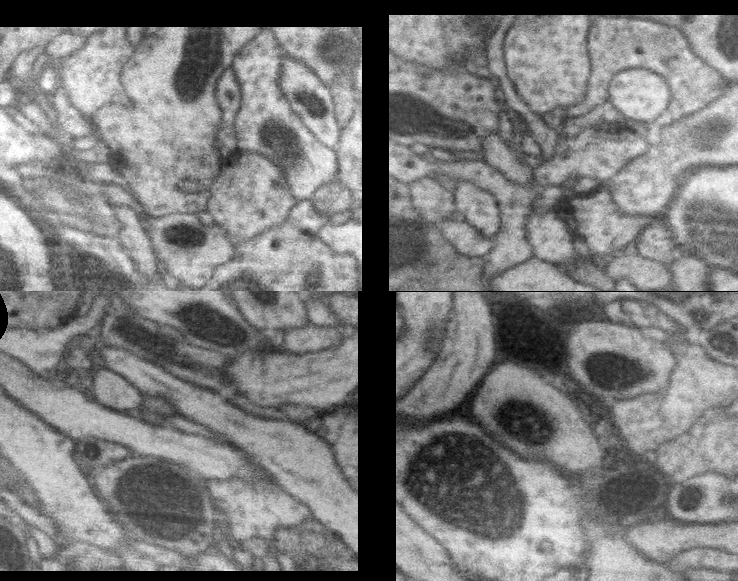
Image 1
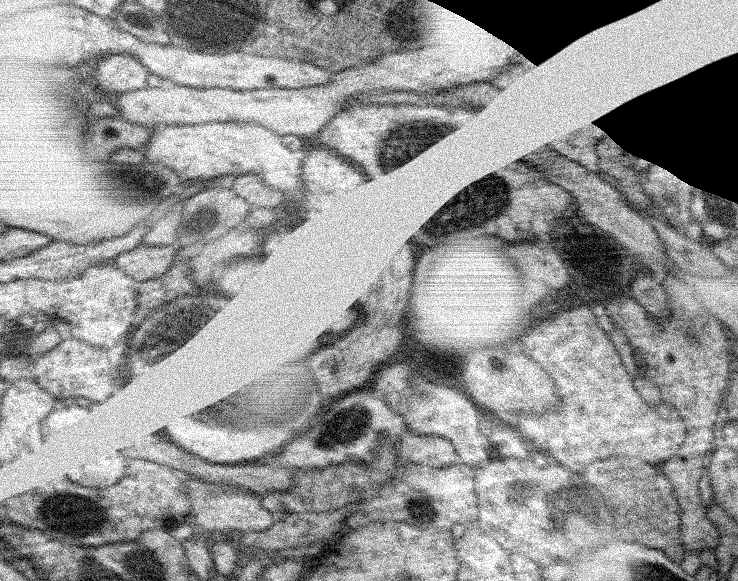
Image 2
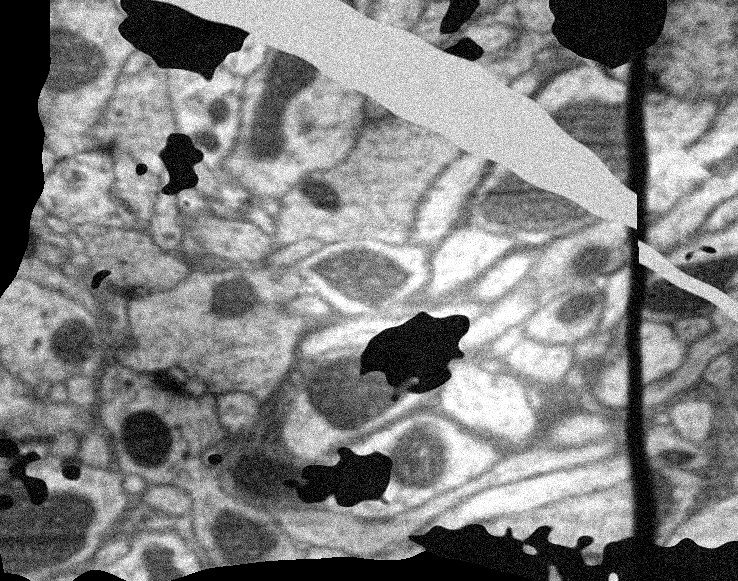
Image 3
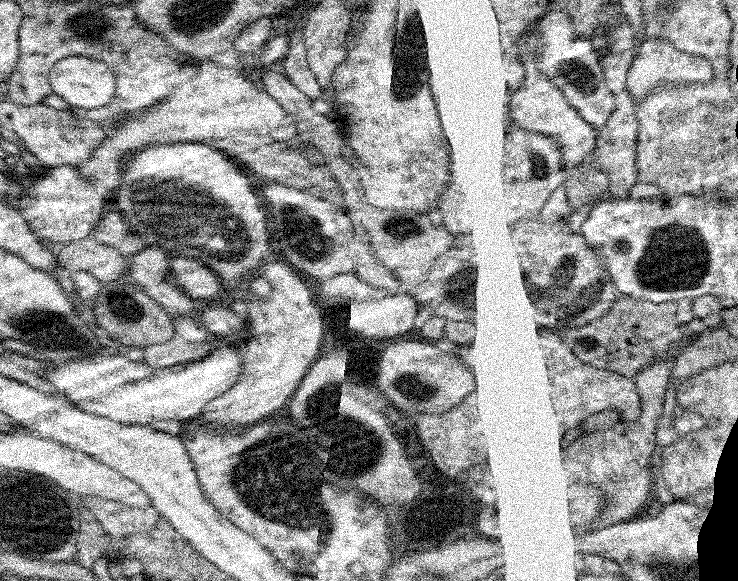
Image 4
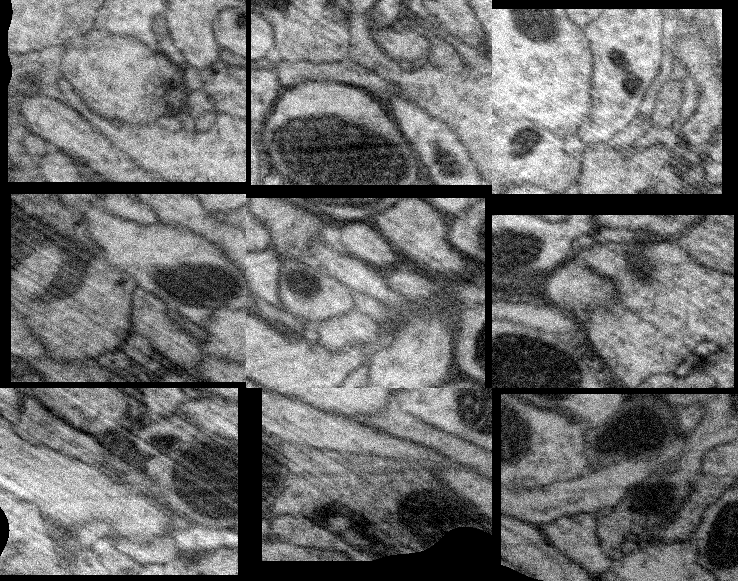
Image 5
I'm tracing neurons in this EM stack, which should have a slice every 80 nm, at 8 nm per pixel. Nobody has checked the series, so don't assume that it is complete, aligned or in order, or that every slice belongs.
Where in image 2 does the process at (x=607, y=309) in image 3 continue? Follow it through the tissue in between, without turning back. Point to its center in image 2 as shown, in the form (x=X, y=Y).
(x=164, y=230)

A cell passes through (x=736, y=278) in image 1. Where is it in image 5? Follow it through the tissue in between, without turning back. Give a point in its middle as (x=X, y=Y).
(x=362, y=243)

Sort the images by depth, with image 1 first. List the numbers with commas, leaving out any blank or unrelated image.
1, 4, 2, 5, 3

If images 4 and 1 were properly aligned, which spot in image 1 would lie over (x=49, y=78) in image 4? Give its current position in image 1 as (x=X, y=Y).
(x=610, y=90)

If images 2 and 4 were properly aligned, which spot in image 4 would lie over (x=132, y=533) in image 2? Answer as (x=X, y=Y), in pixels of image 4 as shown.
(x=164, y=35)

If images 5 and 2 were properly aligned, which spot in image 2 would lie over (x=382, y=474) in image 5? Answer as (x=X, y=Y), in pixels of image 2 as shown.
(x=348, y=50)

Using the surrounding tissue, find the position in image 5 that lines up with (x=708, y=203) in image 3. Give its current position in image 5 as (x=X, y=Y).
(x=160, y=209)

